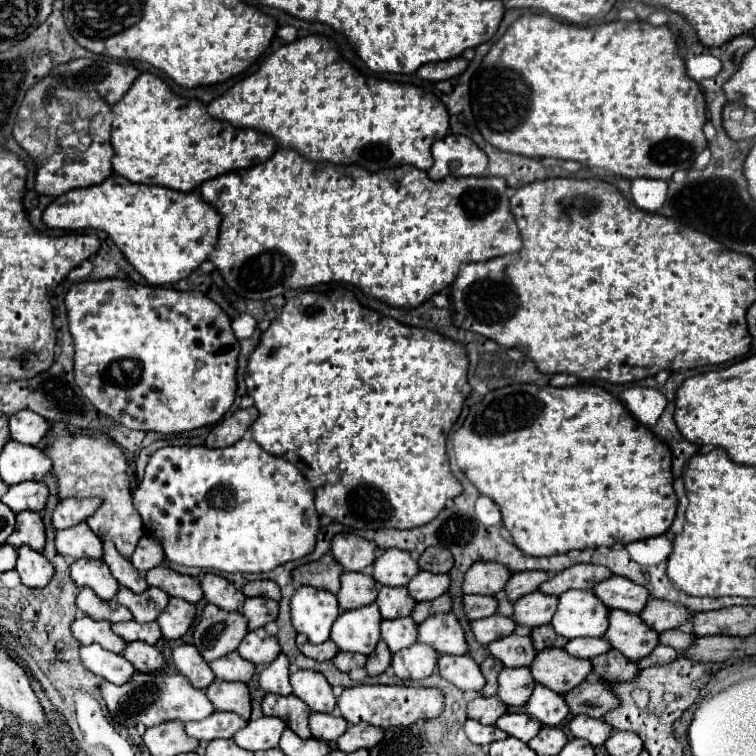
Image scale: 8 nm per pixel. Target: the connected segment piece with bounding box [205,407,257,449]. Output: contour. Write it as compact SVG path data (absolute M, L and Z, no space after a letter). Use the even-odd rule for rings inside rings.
M249 407L249 409L239 409L235 413L231 413L229 417L221 419L207 435L205 439L205 447L209 449L217 449L217 447L229 447L235 441L239 441L249 425L257 419L257 409Z

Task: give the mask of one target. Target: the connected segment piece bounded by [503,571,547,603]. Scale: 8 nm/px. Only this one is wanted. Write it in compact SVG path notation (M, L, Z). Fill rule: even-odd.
M525 571L525 573L513 573L511 579L507 581L505 585L505 595L507 595L507 601L513 603L517 601L519 597L527 595L527 593L533 593L537 589L537 585L541 585L543 581L547 579L547 573L543 571Z

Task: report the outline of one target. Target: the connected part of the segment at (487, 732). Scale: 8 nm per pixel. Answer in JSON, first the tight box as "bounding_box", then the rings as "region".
{"bounding_box":[465,719,507,745],"region":[[[473,719],[465,721],[465,735],[475,745],[489,745],[493,741],[499,741],[499,739],[507,737],[505,733],[497,731],[497,727],[493,727],[493,725],[481,725],[481,723],[473,721]]]}

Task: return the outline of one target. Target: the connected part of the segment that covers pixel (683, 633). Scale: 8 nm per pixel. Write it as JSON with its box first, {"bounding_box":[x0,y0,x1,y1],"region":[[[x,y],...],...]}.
{"bounding_box":[659,629,695,653],"region":[[[673,629],[673,631],[667,631],[667,633],[661,633],[659,635],[659,641],[663,645],[669,645],[673,649],[677,649],[679,653],[683,649],[687,649],[695,639],[691,637],[691,633],[687,633],[687,629]]]}

